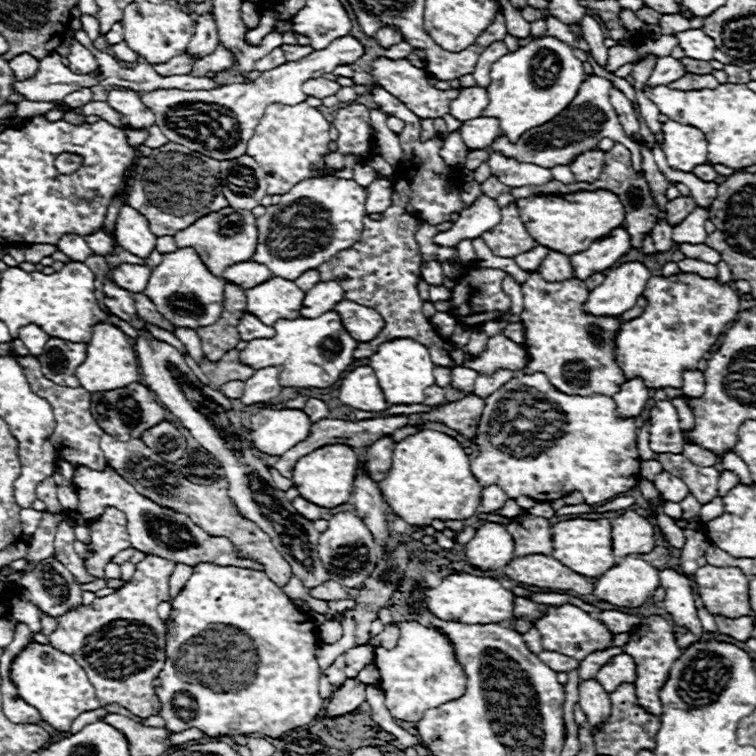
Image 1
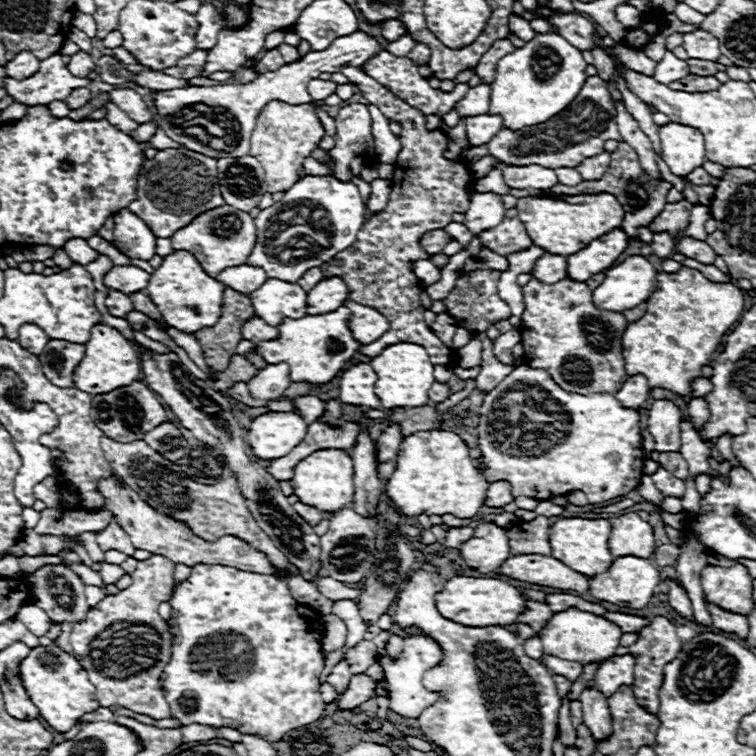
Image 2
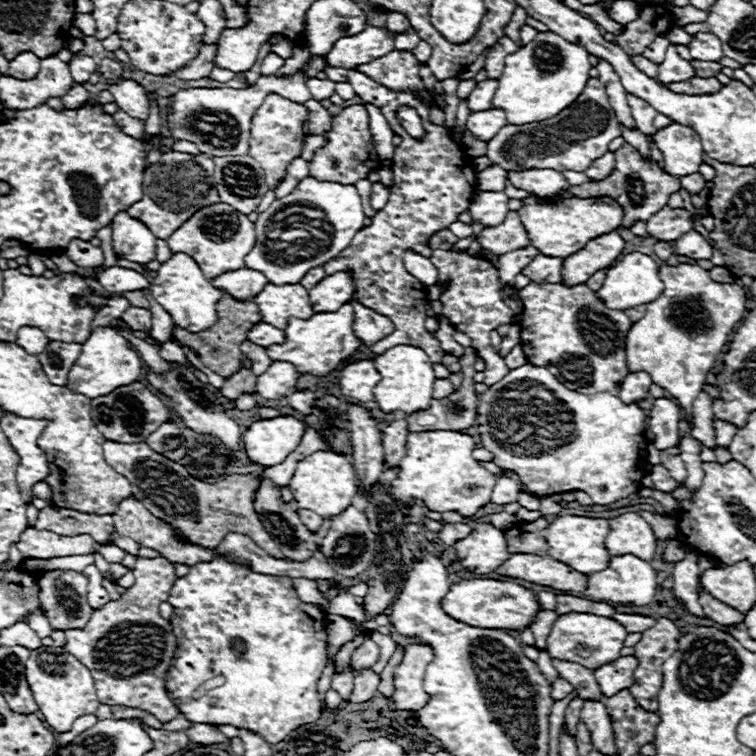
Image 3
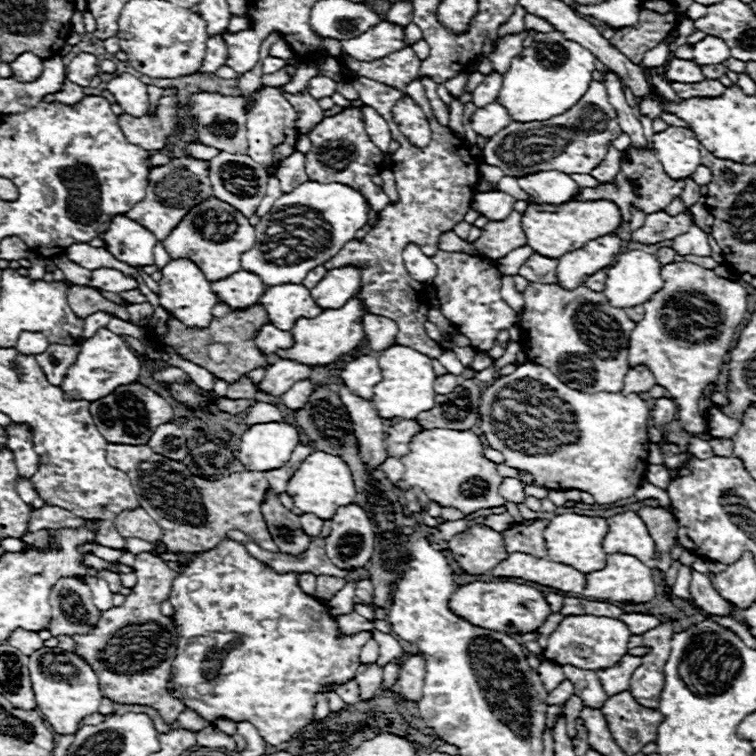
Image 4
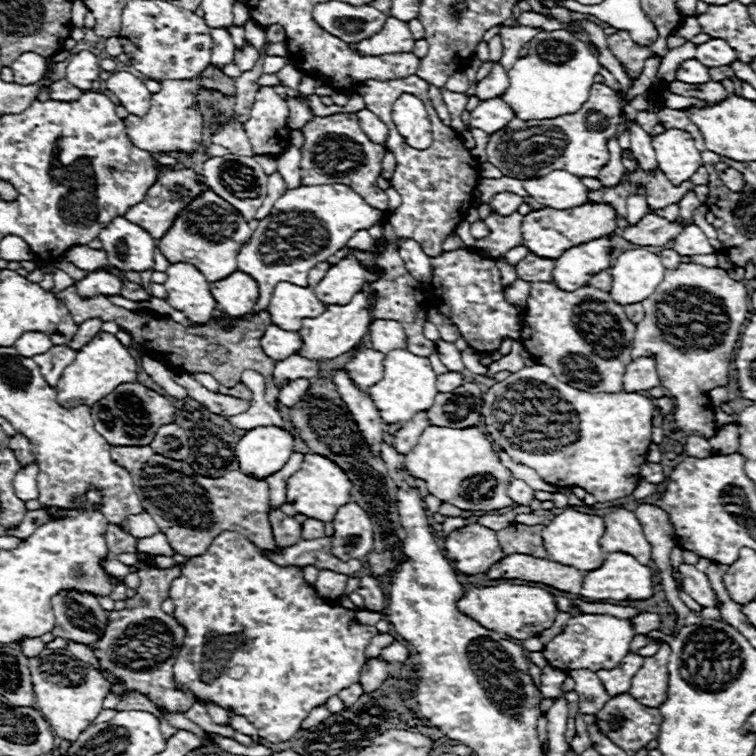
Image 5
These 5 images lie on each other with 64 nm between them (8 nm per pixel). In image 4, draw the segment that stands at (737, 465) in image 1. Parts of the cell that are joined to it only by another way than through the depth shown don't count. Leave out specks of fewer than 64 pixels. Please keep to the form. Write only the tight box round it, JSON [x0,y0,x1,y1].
[708,408,740,438]

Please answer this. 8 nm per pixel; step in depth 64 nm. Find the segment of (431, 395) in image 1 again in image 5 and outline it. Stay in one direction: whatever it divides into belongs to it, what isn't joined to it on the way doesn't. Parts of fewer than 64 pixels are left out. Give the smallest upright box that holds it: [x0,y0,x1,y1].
[436,372,462,394]

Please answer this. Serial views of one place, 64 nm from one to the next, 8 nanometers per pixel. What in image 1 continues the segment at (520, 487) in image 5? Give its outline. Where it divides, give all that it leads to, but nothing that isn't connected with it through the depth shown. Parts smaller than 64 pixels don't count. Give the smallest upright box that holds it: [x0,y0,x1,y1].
[478,486,506,512]

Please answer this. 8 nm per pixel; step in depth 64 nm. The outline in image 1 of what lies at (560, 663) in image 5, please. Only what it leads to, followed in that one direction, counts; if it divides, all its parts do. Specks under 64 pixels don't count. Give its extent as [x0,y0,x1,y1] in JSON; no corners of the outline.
[534,604,612,660]

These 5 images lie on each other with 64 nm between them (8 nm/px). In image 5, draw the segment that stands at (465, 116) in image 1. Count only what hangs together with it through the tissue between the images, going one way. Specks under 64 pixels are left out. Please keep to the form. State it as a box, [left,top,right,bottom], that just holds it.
[476,64,508,102]

